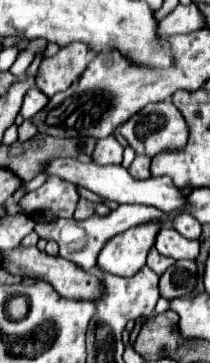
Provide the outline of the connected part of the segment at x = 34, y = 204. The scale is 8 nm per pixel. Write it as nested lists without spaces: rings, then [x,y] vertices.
[[[48,177],[46,185],[38,187],[36,191],[26,193],[20,199],[20,207],[26,213],[50,209],[56,213],[56,217],[70,219],[74,213],[74,203],[78,203],[78,199],[80,199],[80,195],[76,191],[76,185],[66,183],[58,177]]]

